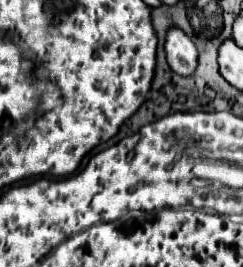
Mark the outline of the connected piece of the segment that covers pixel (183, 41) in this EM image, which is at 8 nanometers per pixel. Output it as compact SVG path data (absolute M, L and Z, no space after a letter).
M179 28L169 30L167 42L165 42L165 54L167 54L167 62L175 74L193 76L193 72L197 68L199 52L197 52L195 44Z

